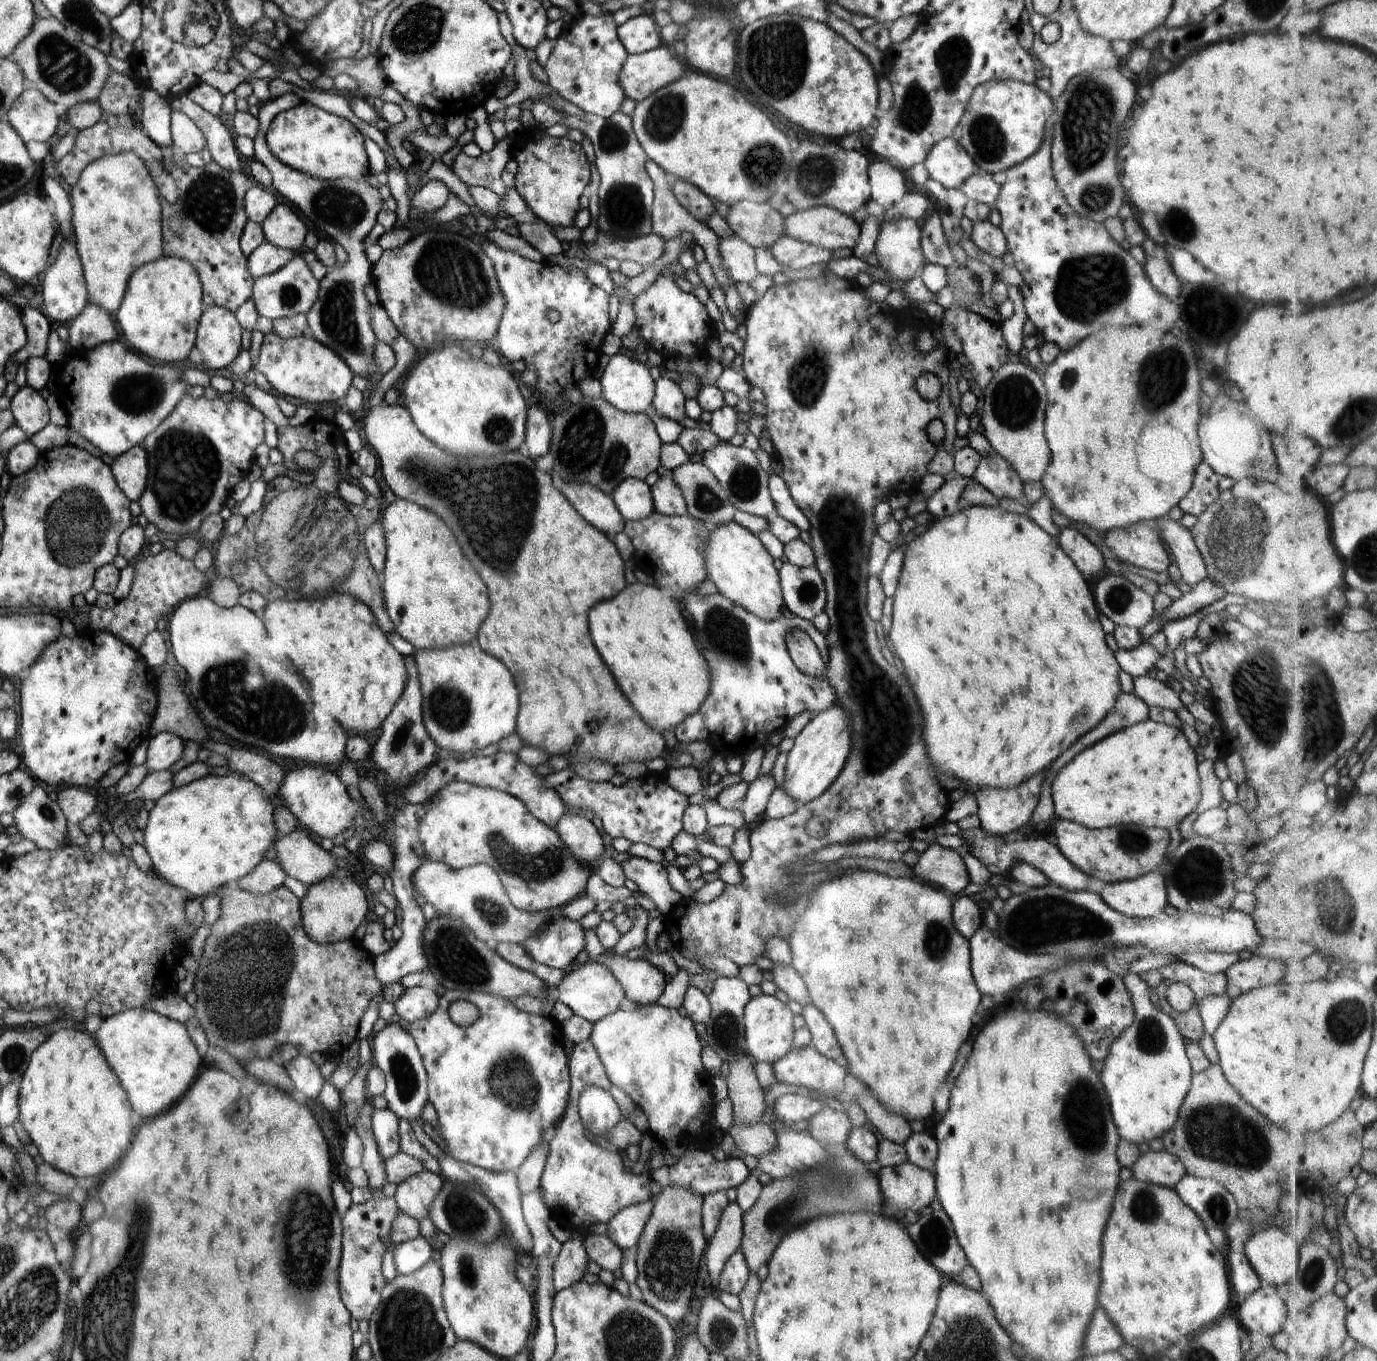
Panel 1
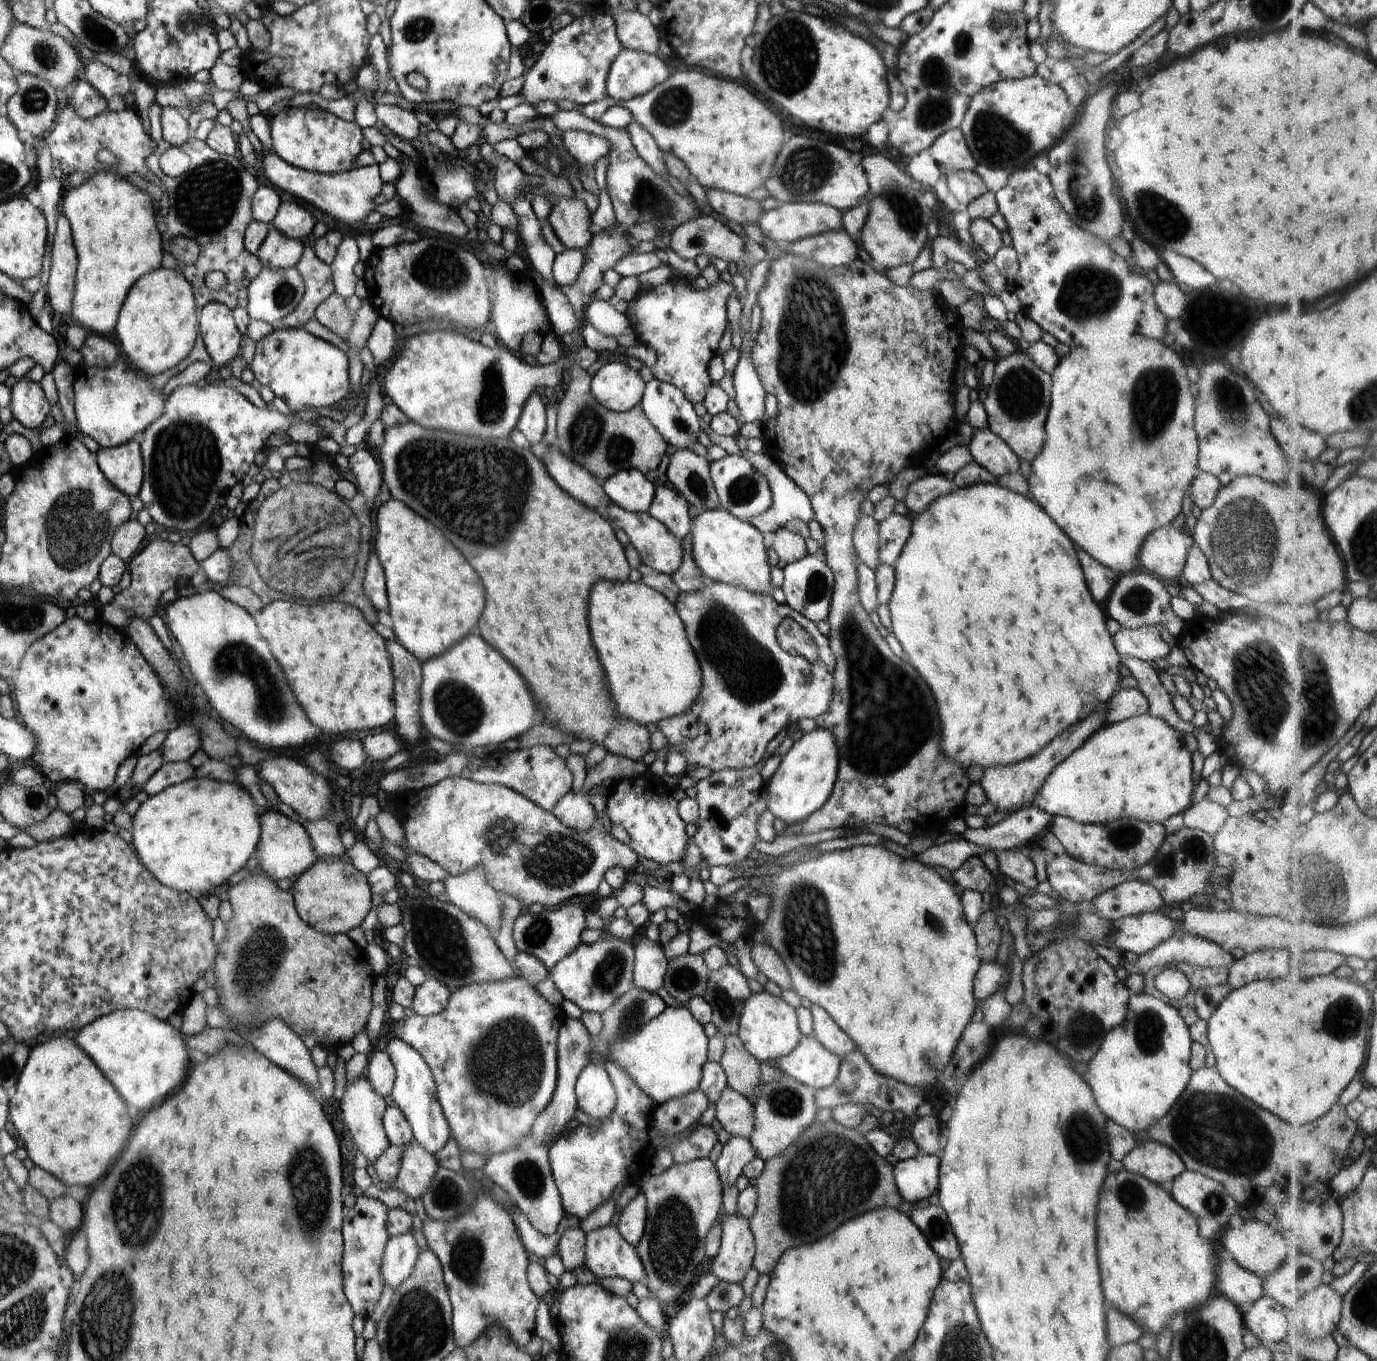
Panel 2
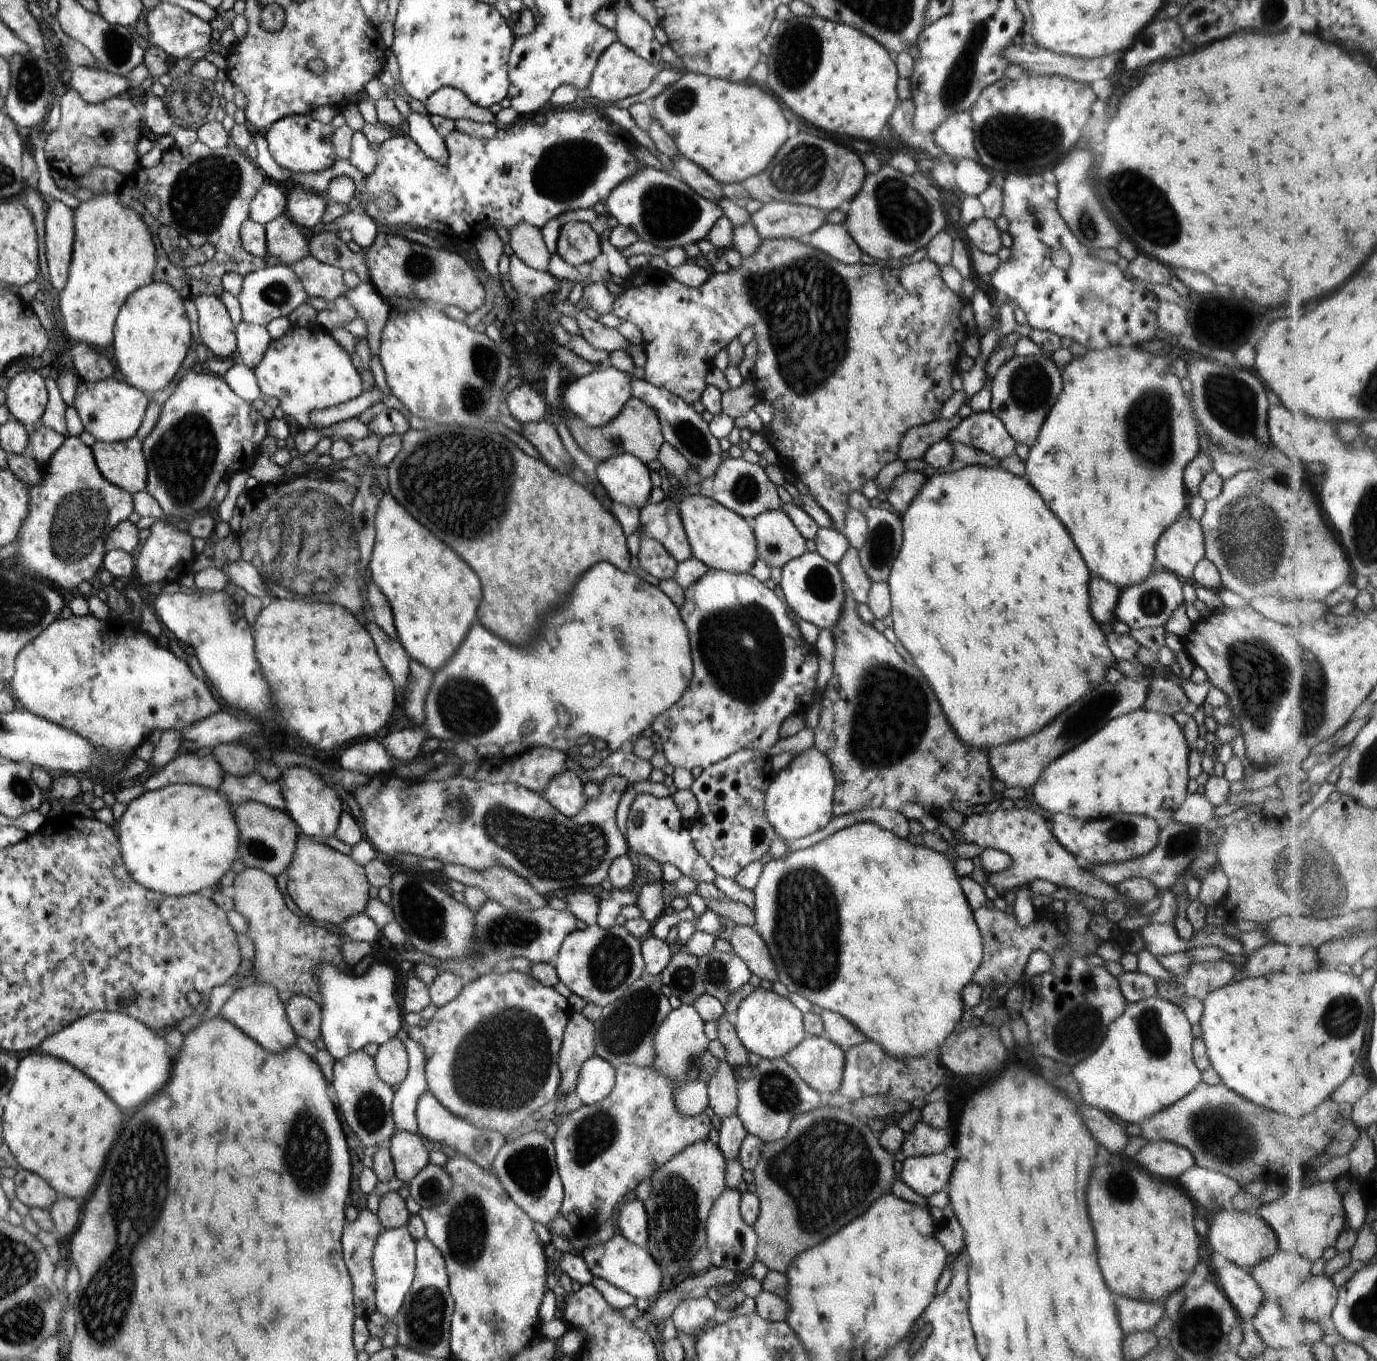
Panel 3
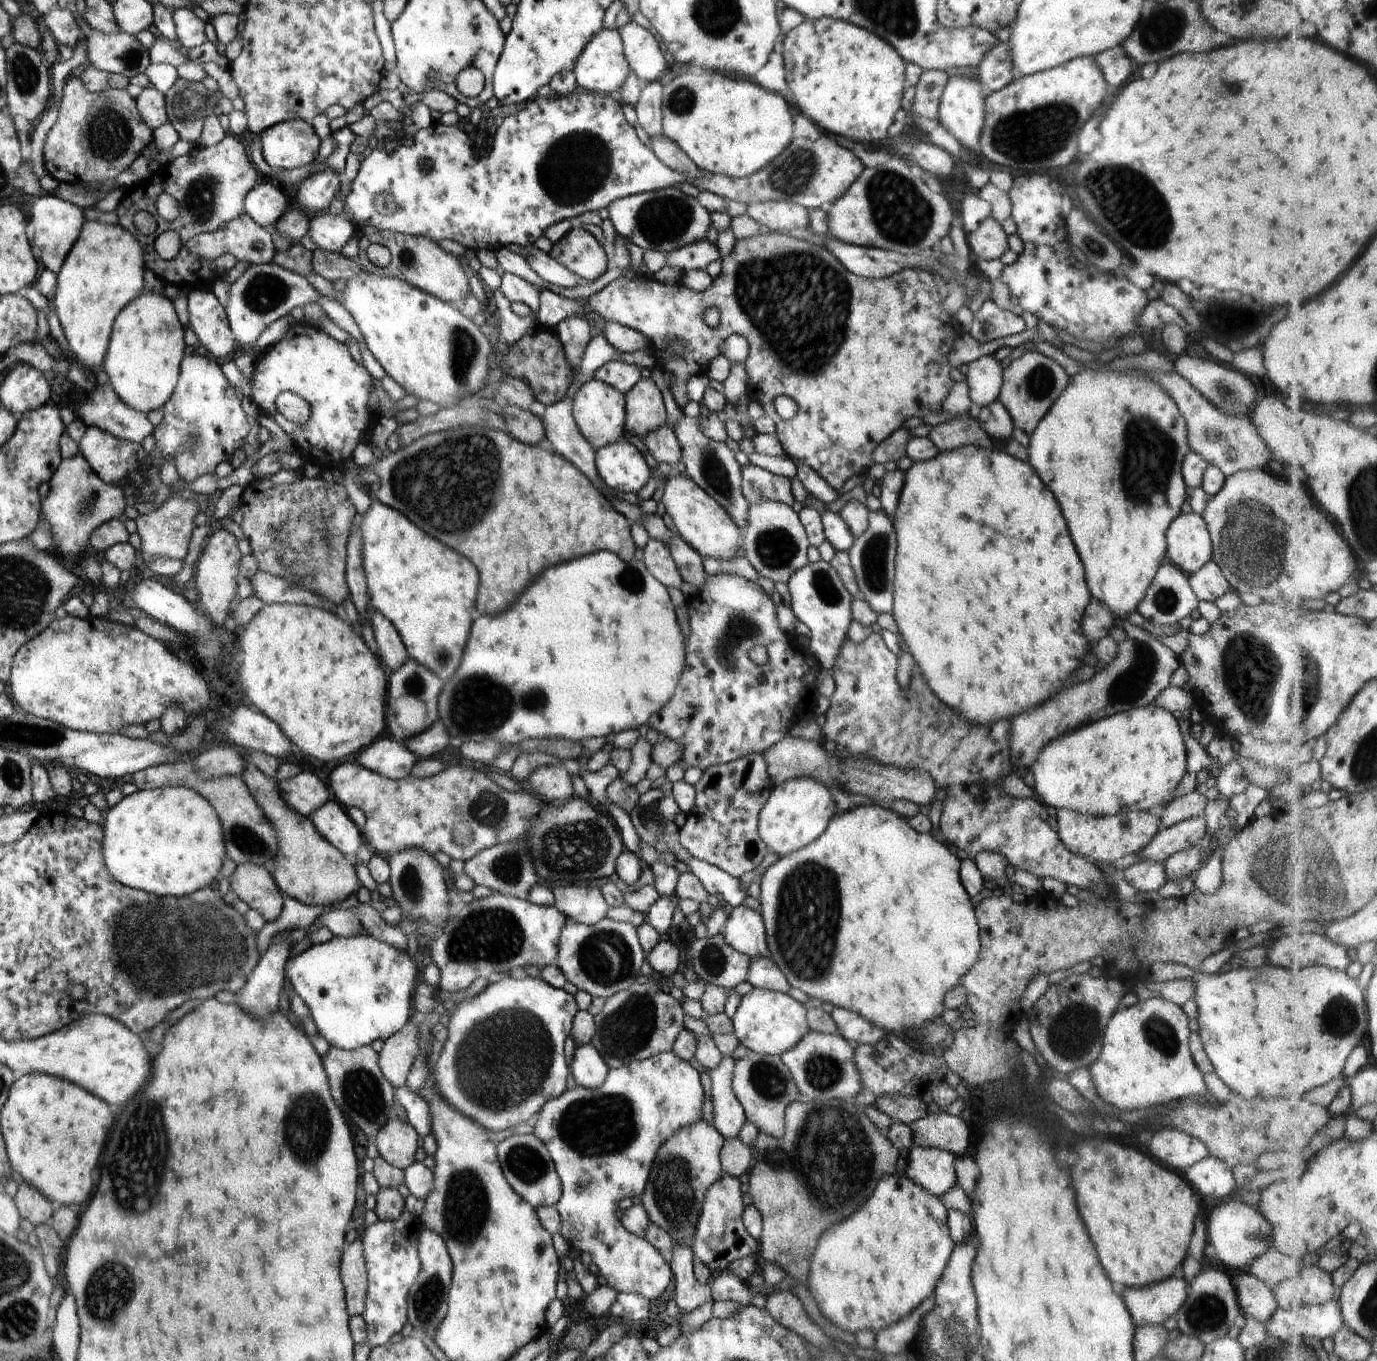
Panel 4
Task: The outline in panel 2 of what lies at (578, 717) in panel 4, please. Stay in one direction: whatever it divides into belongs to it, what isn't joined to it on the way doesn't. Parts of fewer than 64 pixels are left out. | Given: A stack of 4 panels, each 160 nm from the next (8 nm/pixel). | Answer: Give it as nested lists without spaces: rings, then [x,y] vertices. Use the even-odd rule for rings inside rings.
[[[610,503],[608,505],[607,518],[614,525],[615,528],[620,528],[628,535],[632,546],[640,555],[642,564],[650,566],[652,570],[663,572],[672,576],[682,564],[682,547],[679,538],[676,538],[664,524],[658,522],[653,516],[646,513],[631,513],[624,510],[622,507]],[[600,580],[590,592],[590,628],[610,696],[622,716],[645,727],[684,714],[701,691],[701,666],[674,606],[643,582]],[[468,636],[446,652],[425,660],[421,663],[423,681],[420,689],[420,716],[421,724],[434,736],[445,740],[448,744],[460,744],[467,751],[478,746],[502,744],[506,740],[517,739],[528,728],[544,722],[534,720],[536,706],[532,702],[532,694],[524,684],[522,676],[510,666],[500,652],[496,652],[490,644],[486,644],[480,636]]]

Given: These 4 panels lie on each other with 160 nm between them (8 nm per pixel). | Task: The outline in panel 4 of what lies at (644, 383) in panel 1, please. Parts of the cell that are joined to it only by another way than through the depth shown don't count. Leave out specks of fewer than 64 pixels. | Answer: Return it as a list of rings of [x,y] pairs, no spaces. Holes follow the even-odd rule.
[[[595,377],[590,382],[582,384],[580,390],[576,392],[572,399],[572,416],[580,434],[584,436],[586,442],[592,444],[595,450],[614,444],[620,438],[625,438],[625,396],[616,388],[612,388],[610,384],[600,382]]]

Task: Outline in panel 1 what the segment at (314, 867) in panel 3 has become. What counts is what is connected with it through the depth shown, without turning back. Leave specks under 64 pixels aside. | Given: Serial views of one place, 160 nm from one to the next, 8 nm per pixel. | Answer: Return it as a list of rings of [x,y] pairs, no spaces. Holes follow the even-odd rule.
[[[348,873],[334,874],[310,885],[300,904],[304,932],[321,945],[356,941],[356,929],[372,917],[372,903],[368,893]]]

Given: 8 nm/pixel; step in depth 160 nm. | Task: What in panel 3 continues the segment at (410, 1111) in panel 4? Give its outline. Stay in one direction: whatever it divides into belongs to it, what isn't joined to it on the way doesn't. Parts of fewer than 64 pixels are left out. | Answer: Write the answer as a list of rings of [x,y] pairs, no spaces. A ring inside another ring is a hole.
[[[429,1091],[420,1096],[415,1114],[418,1133],[422,1134],[424,1138],[432,1140],[435,1145],[438,1143],[455,1148],[458,1152],[465,1154],[472,1162],[475,1162],[478,1166],[489,1170],[491,1174],[495,1175],[492,1164],[500,1148],[506,1143],[506,1135],[500,1134],[500,1132],[493,1132],[492,1130],[485,1130],[478,1126],[472,1126],[470,1122],[454,1116]]]

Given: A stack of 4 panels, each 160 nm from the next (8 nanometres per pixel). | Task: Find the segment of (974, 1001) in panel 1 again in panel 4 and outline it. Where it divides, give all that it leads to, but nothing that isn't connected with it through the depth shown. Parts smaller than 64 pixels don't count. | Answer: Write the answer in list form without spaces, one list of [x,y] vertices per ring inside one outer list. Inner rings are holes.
[[[870,804],[854,810],[840,811],[832,816],[830,824],[820,838],[816,838],[806,848],[800,848],[784,858],[780,858],[764,872],[757,881],[760,883],[760,910],[765,927],[765,936],[769,955],[774,964],[786,976],[788,984],[810,998],[822,1000],[827,1007],[846,1008],[860,1014],[864,1020],[874,1024],[884,1033],[898,1034],[904,1030],[924,1027],[924,1022],[941,1022],[944,1008],[944,996],[948,990],[959,985],[960,980],[974,967],[980,952],[979,928],[975,908],[961,884],[960,859],[952,854],[948,846],[932,834],[918,833],[909,824],[909,819],[898,816],[894,810]]]

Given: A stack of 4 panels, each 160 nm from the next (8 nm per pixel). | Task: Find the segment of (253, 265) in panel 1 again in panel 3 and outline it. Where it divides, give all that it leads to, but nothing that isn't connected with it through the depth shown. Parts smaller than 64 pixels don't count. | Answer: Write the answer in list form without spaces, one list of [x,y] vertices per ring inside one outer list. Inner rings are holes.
[[[278,216],[264,228],[268,255],[278,258],[282,265],[294,264],[309,256],[308,233],[288,216]]]

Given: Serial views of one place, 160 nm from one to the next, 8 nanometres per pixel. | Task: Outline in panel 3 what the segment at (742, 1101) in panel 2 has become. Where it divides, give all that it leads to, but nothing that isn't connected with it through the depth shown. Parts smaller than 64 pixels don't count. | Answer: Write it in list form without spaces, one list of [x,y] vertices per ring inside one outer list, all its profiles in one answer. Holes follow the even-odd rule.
[[[718,1060],[718,1066],[707,1083],[707,1096],[710,1108],[720,1119],[737,1114],[736,1070],[726,1060]]]

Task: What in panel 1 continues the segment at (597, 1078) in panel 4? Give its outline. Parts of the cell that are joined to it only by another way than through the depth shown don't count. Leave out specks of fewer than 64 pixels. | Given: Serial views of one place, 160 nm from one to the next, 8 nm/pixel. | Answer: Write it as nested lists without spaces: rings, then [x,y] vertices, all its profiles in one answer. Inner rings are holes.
[[[593,1086],[586,1087],[580,1094],[578,1114],[583,1126],[596,1136],[608,1132],[623,1117],[621,1108],[612,1095]]]

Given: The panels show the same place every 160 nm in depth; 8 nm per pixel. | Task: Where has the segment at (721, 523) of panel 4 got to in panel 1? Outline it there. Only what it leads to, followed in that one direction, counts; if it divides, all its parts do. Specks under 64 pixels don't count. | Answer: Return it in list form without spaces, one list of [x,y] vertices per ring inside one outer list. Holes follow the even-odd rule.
[[[732,521],[719,527],[712,528],[704,553],[705,563],[709,579],[714,582],[720,594],[723,594],[734,604],[741,606],[744,610],[751,612],[756,618],[763,621],[775,621],[783,614],[782,607],[785,606],[781,591],[779,574],[774,567],[773,558],[764,549],[764,546],[755,534],[746,530],[736,521]]]

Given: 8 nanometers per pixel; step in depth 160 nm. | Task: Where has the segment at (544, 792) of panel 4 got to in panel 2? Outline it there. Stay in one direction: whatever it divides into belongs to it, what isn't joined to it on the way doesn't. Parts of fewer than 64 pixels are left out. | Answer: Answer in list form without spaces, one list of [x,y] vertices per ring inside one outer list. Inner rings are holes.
[[[570,790],[559,799],[551,813],[568,828],[585,833],[594,828],[598,821],[589,800],[590,798],[583,796],[581,792],[574,794]]]

